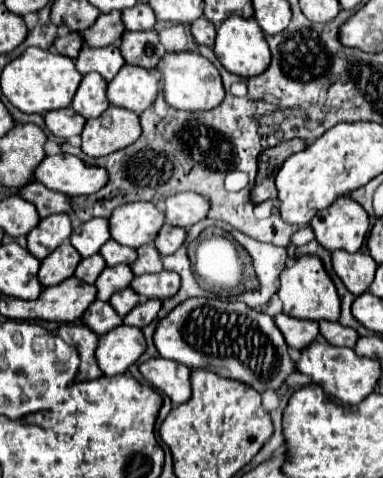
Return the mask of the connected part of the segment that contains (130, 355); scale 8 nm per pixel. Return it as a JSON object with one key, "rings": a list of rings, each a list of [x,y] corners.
{"rings":[[[118,326],[110,334],[100,336],[96,360],[104,376],[124,374],[146,352],[142,330],[132,326]]]}

